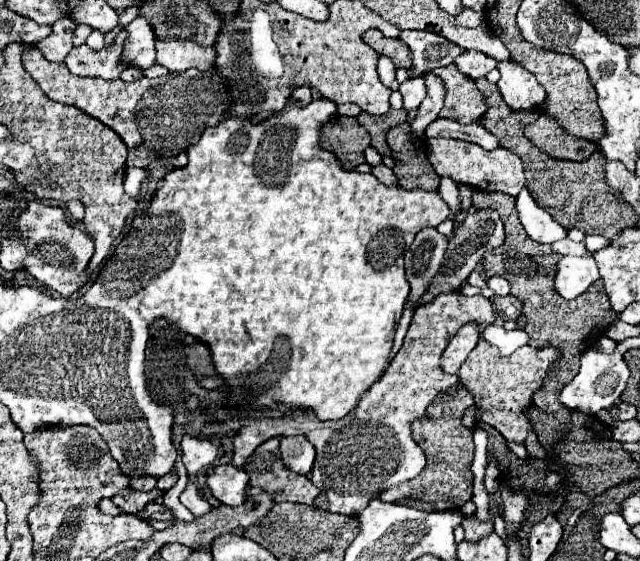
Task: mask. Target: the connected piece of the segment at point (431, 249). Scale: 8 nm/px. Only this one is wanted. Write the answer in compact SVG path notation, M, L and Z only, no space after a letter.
M423 228L415 236L411 248L405 252L405 272L407 272L407 280L411 286L411 294L407 298L403 316L401 316L397 332L395 332L395 342L393 342L393 350L389 356L389 363L403 344L403 338L409 330L409 324L413 318L413 308L415 308L417 300L427 292L433 276L437 276L437 272L441 270L447 244L449 244L449 238L439 234L437 228Z

